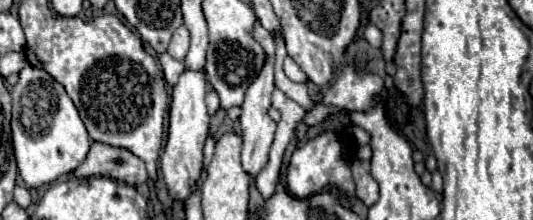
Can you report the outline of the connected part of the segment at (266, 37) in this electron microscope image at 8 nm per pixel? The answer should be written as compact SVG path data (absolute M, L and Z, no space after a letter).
M256 23L256 31L254 31L256 41L264 47L266 51L266 65L260 71L258 79L248 87L246 91L246 99L242 105L242 115L240 115L240 129L242 129L242 169L256 179L258 173L266 167L268 163L268 153L274 141L274 131L276 131L276 123L268 117L268 107L270 107L270 95L274 91L274 41L270 37L270 33Z

